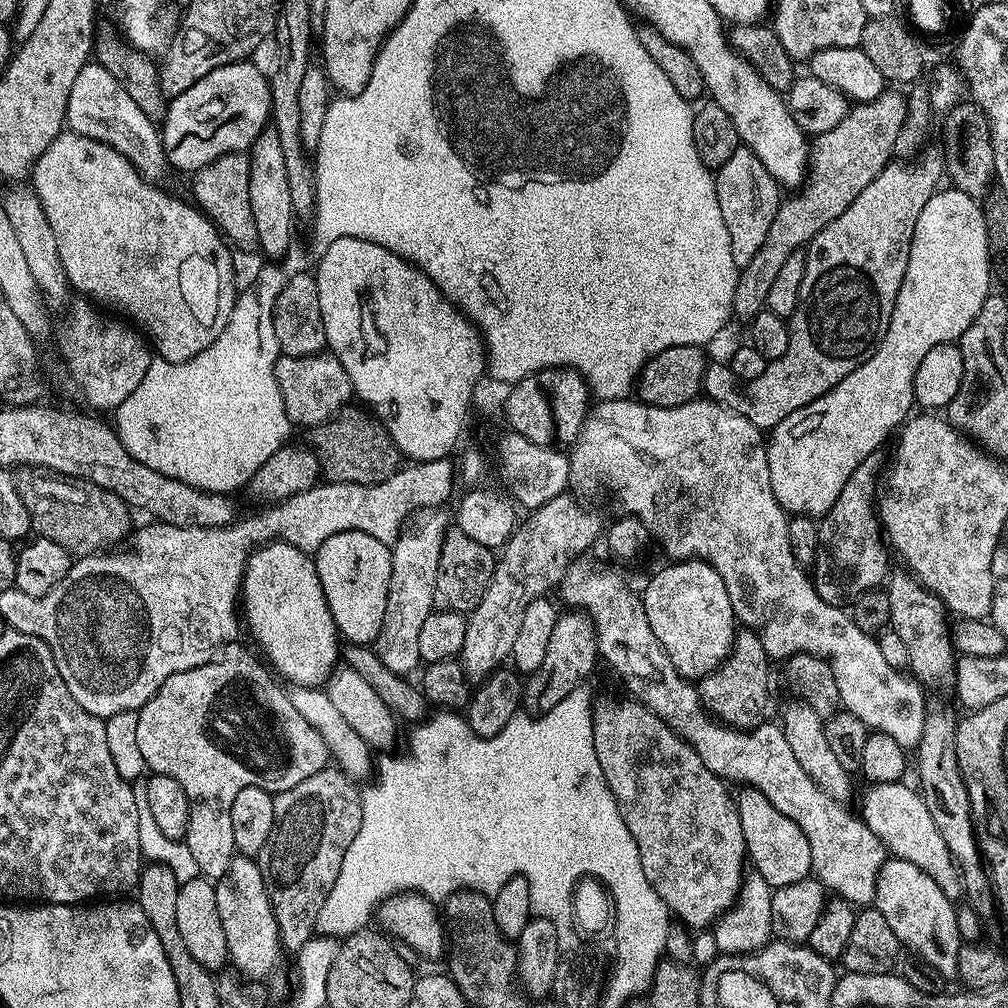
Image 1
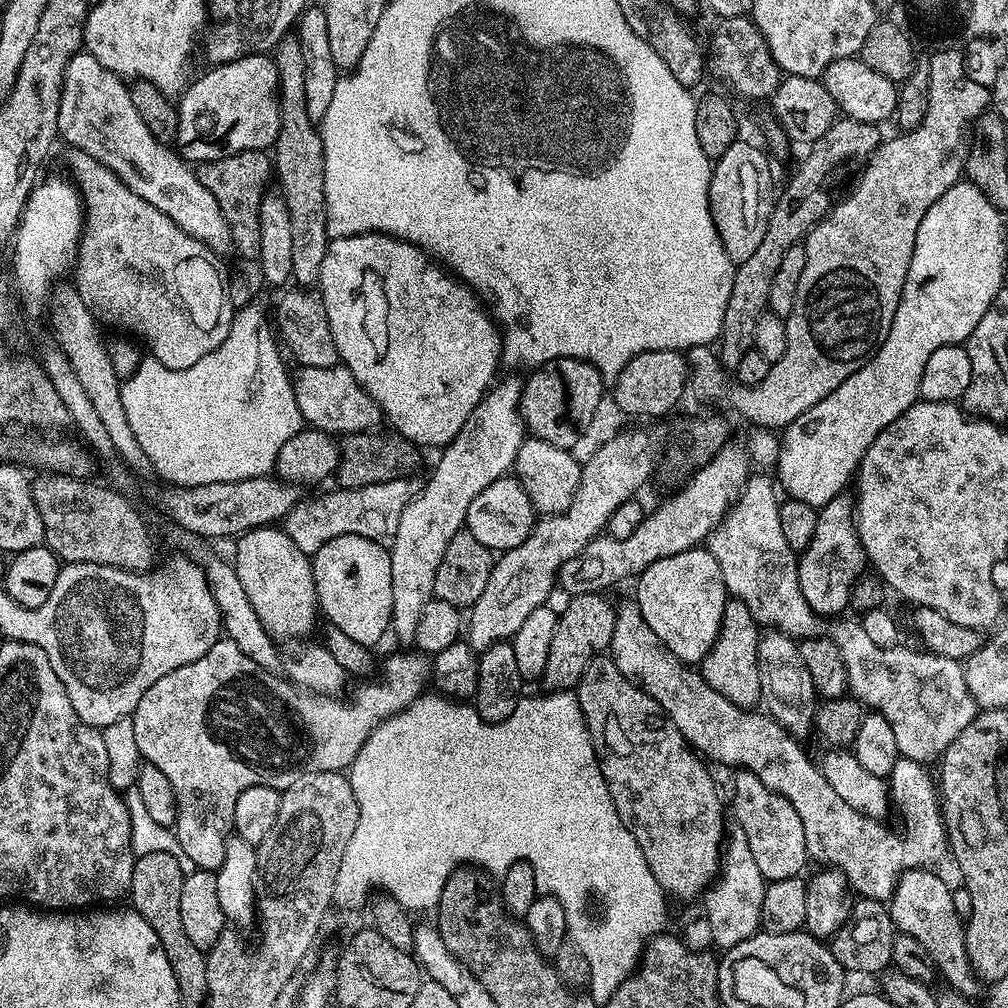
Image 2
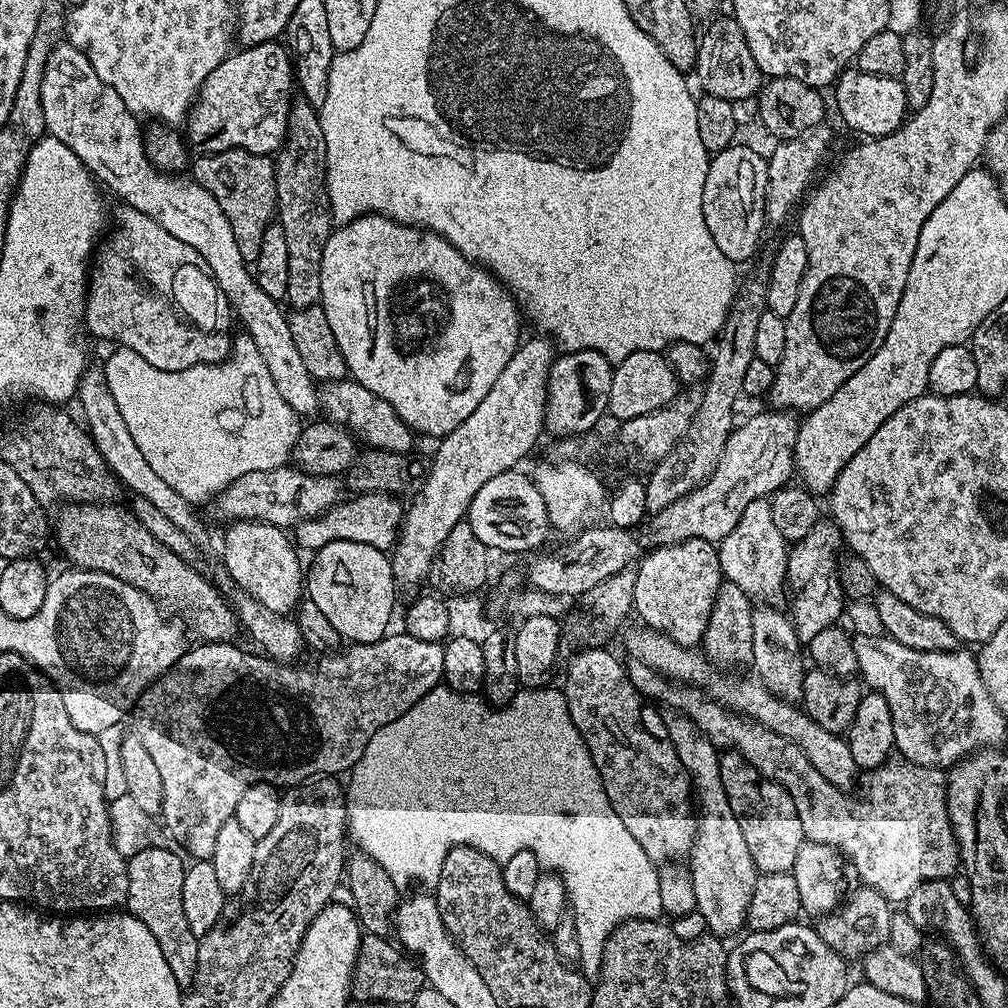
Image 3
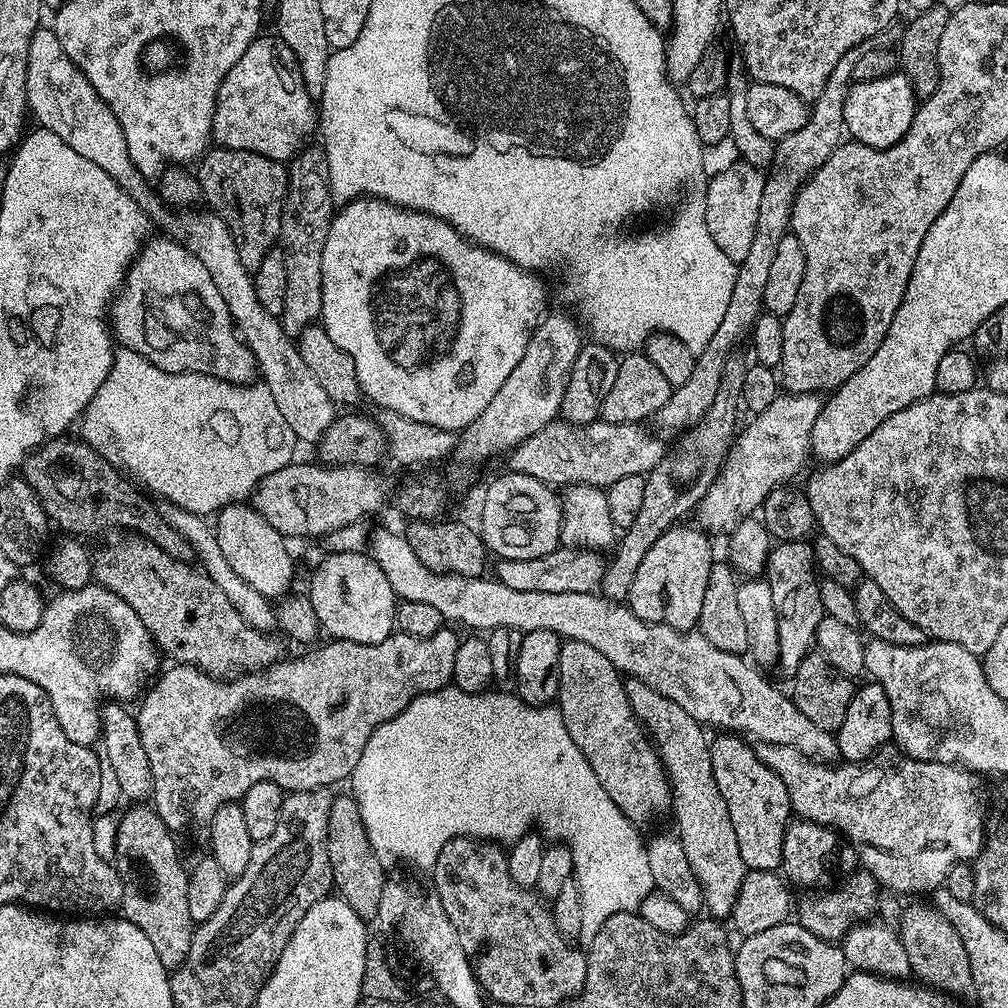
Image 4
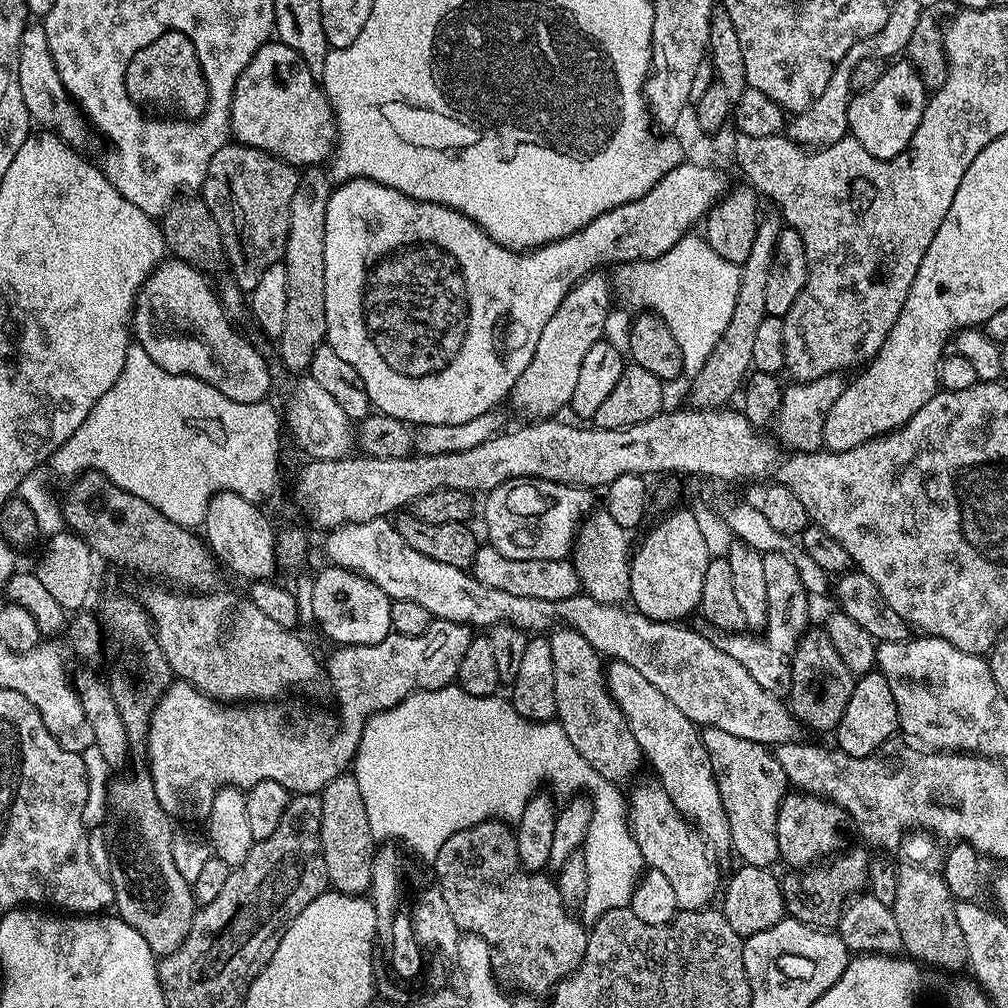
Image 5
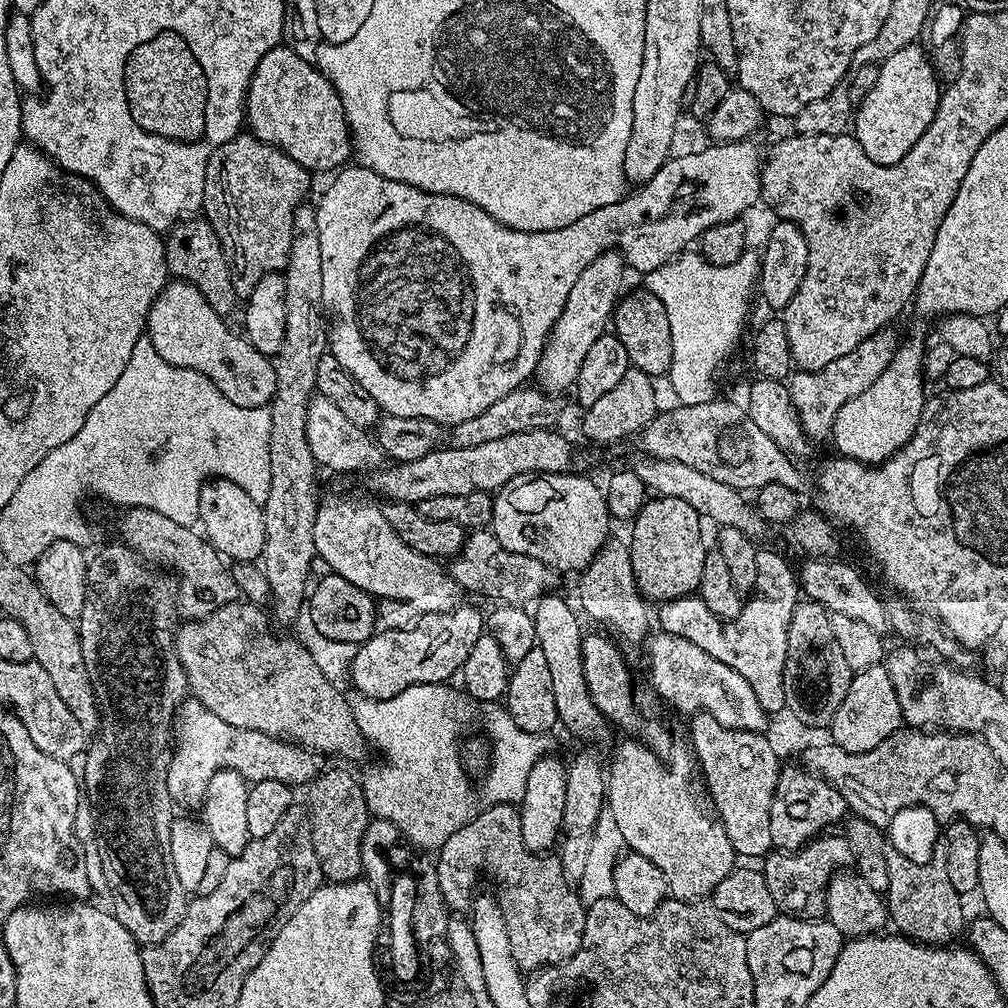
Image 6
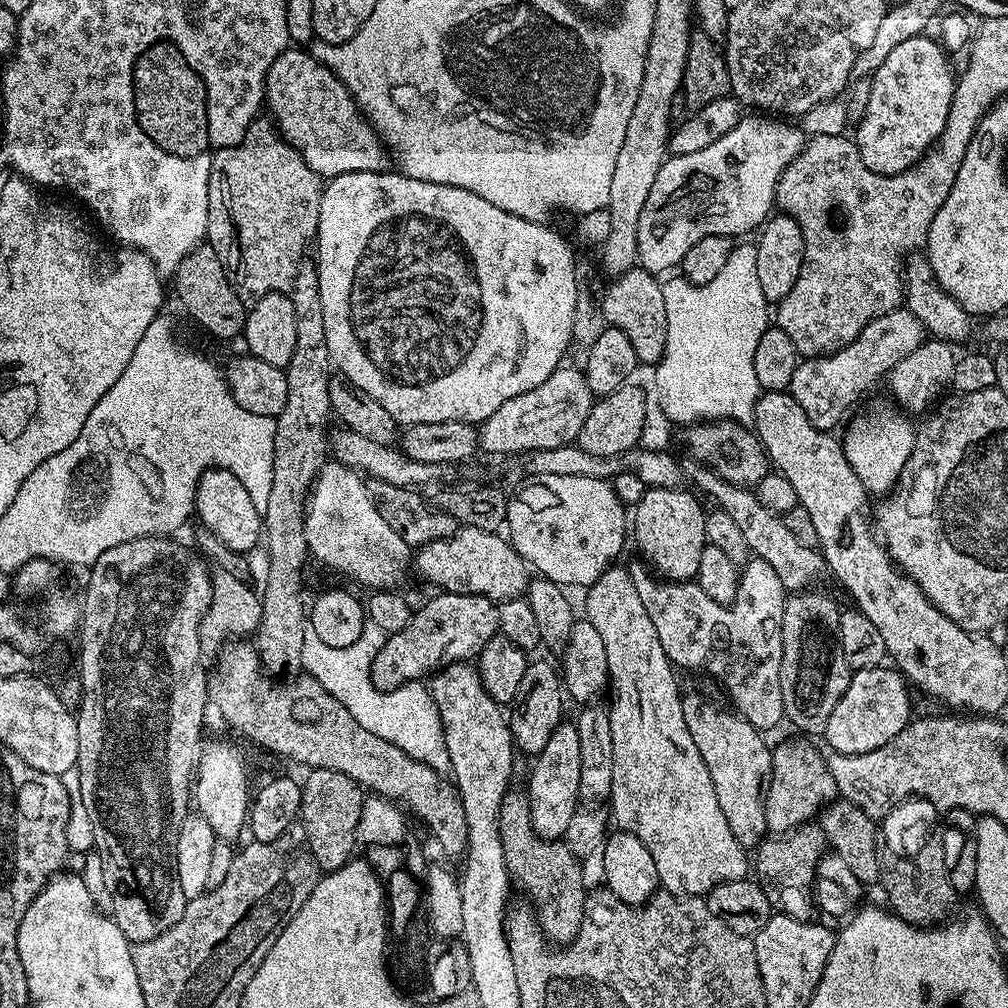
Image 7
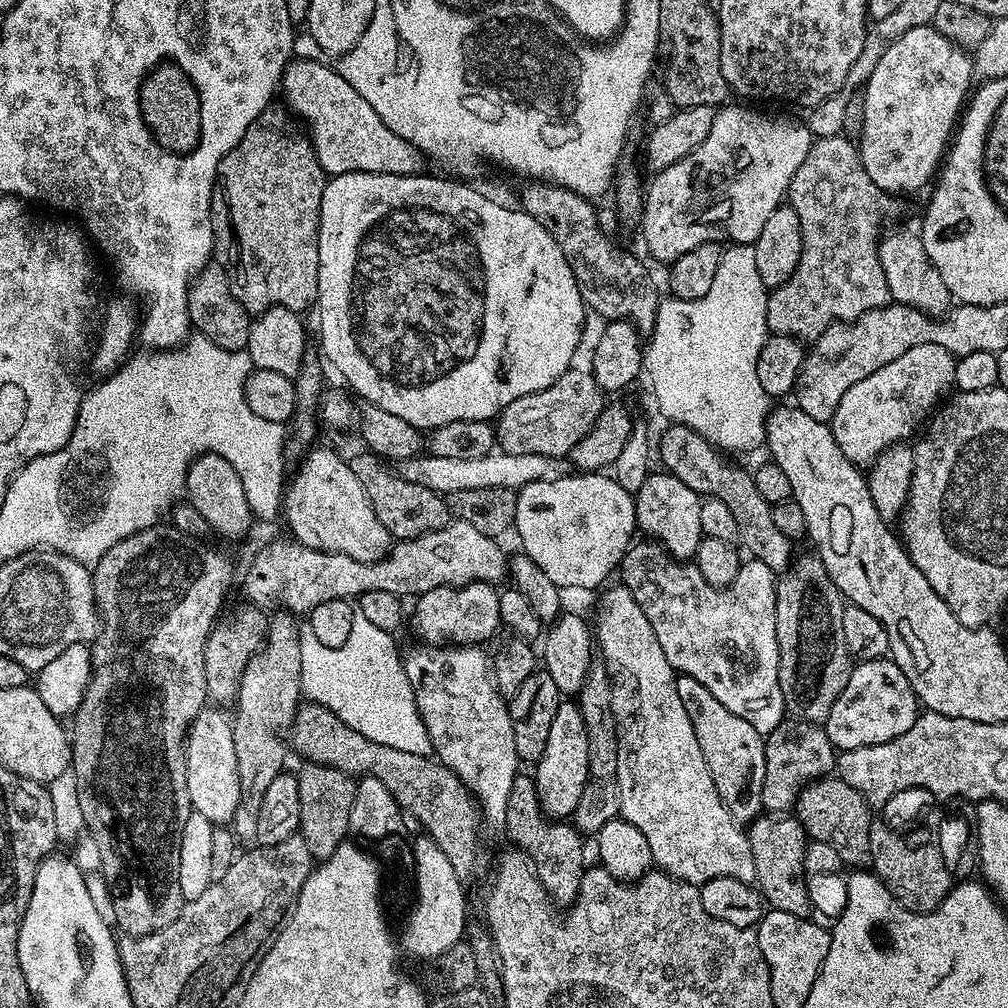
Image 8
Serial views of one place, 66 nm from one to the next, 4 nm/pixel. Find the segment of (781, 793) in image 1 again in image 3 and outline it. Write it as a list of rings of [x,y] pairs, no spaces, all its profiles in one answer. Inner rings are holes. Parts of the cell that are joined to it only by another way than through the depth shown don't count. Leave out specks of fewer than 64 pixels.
[[[639,662],[627,665],[628,677],[636,687],[641,697],[653,696],[656,700],[665,700],[669,709],[675,710],[679,715],[687,716],[694,722],[694,726],[717,750],[727,750],[742,754],[750,766],[754,766],[766,778],[778,782],[794,798],[794,807],[798,809],[798,818],[802,818],[802,830],[805,840],[813,840],[825,844],[827,848],[837,848],[845,861],[856,871],[856,876],[861,885],[866,888],[878,890],[882,898],[886,898],[893,906],[903,905],[922,886],[931,880],[948,880],[952,875],[957,875],[960,864],[960,847],[952,833],[952,823],[948,817],[948,785],[946,776],[939,768],[918,766],[907,760],[905,756],[893,754],[882,766],[871,769],[868,780],[868,789],[864,797],[851,796],[851,791],[834,786],[810,766],[806,754],[794,742],[782,738],[782,734],[774,734],[766,726],[762,726],[749,716],[741,716],[739,712],[731,712],[727,706],[713,700],[707,692],[673,682],[660,673],[655,672],[650,666]]]

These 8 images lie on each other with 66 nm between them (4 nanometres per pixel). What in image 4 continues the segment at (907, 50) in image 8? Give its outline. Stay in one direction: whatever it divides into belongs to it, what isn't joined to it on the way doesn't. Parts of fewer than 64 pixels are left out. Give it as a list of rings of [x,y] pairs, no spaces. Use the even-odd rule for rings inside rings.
[[[897,70],[891,76],[876,81],[855,81],[846,94],[844,126],[847,135],[857,144],[871,148],[889,148],[899,142],[910,130],[918,101],[912,83],[903,71]]]

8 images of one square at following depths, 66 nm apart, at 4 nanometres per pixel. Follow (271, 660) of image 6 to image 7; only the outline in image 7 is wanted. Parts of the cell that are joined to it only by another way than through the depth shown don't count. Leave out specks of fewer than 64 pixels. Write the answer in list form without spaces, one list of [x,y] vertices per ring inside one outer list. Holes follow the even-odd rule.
[[[248,642],[229,643],[232,645],[229,646],[228,652],[222,653],[220,656],[220,680],[216,680],[216,678],[212,678],[212,679],[209,679],[208,681],[208,698],[209,698],[211,707],[213,709],[216,707],[217,710],[220,711],[221,718],[224,719],[225,722],[228,723],[230,727],[237,728],[237,730],[240,731],[241,734],[244,735],[246,739],[253,740],[253,742],[256,744],[261,744],[261,746],[264,747],[266,751],[273,752],[273,754],[276,756],[285,756],[286,759],[293,760],[293,762],[296,764],[305,764],[306,766],[305,769],[311,770],[313,768],[321,768],[322,770],[338,770],[342,774],[346,774],[346,778],[354,778],[354,782],[358,782],[360,784],[360,787],[367,790],[369,793],[379,794],[385,798],[395,798],[397,801],[405,800],[405,802],[408,803],[410,807],[412,807],[413,812],[424,822],[425,826],[428,827],[430,831],[432,831],[433,838],[436,839],[438,843],[440,843],[440,848],[442,851],[445,852],[446,855],[460,856],[460,857],[463,857],[465,855],[466,849],[468,847],[468,827],[466,826],[466,814],[464,813],[464,807],[462,806],[462,802],[460,801],[459,795],[457,795],[457,793],[453,791],[453,789],[449,787],[449,785],[448,785],[449,789],[447,788],[446,785],[444,785],[445,777],[441,775],[441,773],[434,771],[433,768],[431,768],[430,766],[426,766],[425,764],[423,764],[422,762],[418,762],[414,758],[410,758],[410,754],[406,754],[402,750],[398,750],[398,746],[394,746],[394,742],[386,742],[386,738],[378,738],[378,734],[370,734],[370,730],[366,730],[366,726],[358,726],[358,722],[354,722],[354,714],[350,714],[350,710],[346,710],[346,706],[342,706],[342,702],[338,702],[338,698],[334,698],[334,694],[330,694],[329,692],[327,692],[327,690],[325,690],[325,688],[323,688],[323,686],[321,686],[321,684],[319,684],[316,681],[316,679],[313,678],[313,676],[309,676],[307,674],[300,674],[300,675],[297,675],[295,678],[292,678],[292,679],[297,678],[297,680],[292,680],[289,682],[289,684],[280,684],[280,685],[271,684],[271,682],[268,681],[271,679],[269,679],[267,675],[262,674],[259,653],[256,652],[255,647],[253,647],[251,643],[248,643],[249,645],[244,644],[244,643],[248,643]]]

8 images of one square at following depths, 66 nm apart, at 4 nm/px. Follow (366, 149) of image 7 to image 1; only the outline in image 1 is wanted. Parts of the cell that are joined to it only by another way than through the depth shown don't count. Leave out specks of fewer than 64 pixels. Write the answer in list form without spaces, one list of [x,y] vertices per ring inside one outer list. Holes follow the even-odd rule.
[[[239,60],[237,64],[218,66],[210,70],[190,90],[182,90],[182,94],[171,97],[168,100],[168,112],[162,121],[162,139],[164,141],[164,153],[169,165],[180,172],[195,174],[202,166],[214,162],[227,152],[248,152],[252,143],[258,139],[269,127],[272,114],[272,99],[270,98],[269,77],[264,76],[248,60]]]

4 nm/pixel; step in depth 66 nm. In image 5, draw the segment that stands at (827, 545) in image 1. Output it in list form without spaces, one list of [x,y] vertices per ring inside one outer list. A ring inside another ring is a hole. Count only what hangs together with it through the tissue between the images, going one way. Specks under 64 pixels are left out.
[[[774,552],[763,553],[763,557],[766,566],[767,626],[763,628],[762,634],[734,632],[721,635],[718,645],[723,652],[730,654],[730,658],[734,658],[734,662],[742,662],[742,666],[746,666],[746,674],[750,674],[750,678],[754,678],[754,682],[758,682],[762,690],[787,698],[792,677],[792,655],[810,627],[808,621],[810,597],[808,591],[804,589],[802,578],[789,559]]]

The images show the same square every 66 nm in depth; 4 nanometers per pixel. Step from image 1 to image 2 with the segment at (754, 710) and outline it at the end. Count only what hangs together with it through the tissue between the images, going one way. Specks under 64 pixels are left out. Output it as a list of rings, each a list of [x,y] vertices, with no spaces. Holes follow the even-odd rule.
[[[729,598],[722,610],[722,622],[718,630],[718,638],[706,654],[706,658],[701,660],[698,665],[698,671],[702,679],[714,690],[718,690],[718,694],[722,694],[722,698],[726,698],[739,708],[752,710],[761,703],[760,683],[758,682],[758,646],[760,645],[761,635],[761,625],[757,624],[754,616],[750,614],[750,610],[746,610],[744,603],[741,600]]]

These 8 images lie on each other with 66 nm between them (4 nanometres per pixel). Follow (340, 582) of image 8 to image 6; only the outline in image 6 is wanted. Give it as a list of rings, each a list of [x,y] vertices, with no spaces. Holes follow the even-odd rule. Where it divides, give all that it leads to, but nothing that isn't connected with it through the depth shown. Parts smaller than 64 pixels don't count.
[[[490,530],[473,531],[465,539],[464,549],[451,557],[450,571],[456,585],[465,593],[477,592],[491,602],[521,606],[531,605],[540,597],[555,593],[562,580],[561,573],[546,566],[546,562],[506,550]]]

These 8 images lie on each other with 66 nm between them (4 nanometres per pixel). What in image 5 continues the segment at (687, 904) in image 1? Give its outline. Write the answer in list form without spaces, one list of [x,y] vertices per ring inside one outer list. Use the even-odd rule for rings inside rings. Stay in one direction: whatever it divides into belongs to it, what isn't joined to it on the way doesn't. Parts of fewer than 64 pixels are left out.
[[[557,627],[547,639],[554,657],[555,719],[562,730],[566,730],[566,738],[570,738],[574,750],[578,750],[602,778],[613,782],[630,779],[640,764],[642,768],[640,747],[634,742],[634,734],[630,734],[626,718],[608,693],[608,683],[604,680],[606,668],[600,653],[573,628]]]

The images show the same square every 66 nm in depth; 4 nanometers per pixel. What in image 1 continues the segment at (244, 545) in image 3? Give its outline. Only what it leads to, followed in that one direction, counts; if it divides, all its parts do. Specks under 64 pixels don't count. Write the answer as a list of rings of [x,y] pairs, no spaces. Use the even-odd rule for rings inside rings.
[[[273,542],[257,548],[249,556],[242,585],[242,616],[243,619],[244,616],[248,619],[252,636],[256,639],[257,646],[264,651],[263,659],[281,677],[284,675],[289,680],[289,685],[317,685],[337,667],[341,659],[342,637],[337,632],[336,623],[330,614],[330,606],[326,602],[326,594],[318,578],[315,559],[300,548]]]

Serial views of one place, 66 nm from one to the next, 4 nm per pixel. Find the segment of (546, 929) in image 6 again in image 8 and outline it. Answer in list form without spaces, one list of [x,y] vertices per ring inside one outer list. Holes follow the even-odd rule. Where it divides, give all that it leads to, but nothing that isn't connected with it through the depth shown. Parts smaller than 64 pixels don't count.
[[[518,774],[514,786],[510,786],[510,798],[506,798],[506,836],[513,840],[515,847],[528,856],[537,878],[557,905],[571,905],[576,899],[580,882],[586,871],[584,844],[581,833],[571,823],[548,817],[538,802],[538,790],[531,775]]]

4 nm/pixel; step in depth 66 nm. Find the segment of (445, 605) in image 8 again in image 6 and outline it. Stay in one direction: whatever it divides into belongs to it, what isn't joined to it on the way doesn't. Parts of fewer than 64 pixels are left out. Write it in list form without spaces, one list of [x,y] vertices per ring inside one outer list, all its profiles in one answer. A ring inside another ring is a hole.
[[[457,606],[449,612],[430,612],[421,615],[418,626],[414,630],[383,630],[377,631],[369,640],[364,641],[352,653],[350,661],[350,676],[352,672],[352,684],[357,688],[361,697],[369,700],[389,700],[402,690],[410,686],[422,686],[423,684],[442,684],[451,681],[451,676],[463,669],[470,650],[478,643],[478,638],[485,635],[486,616],[476,608],[464,608]]]

